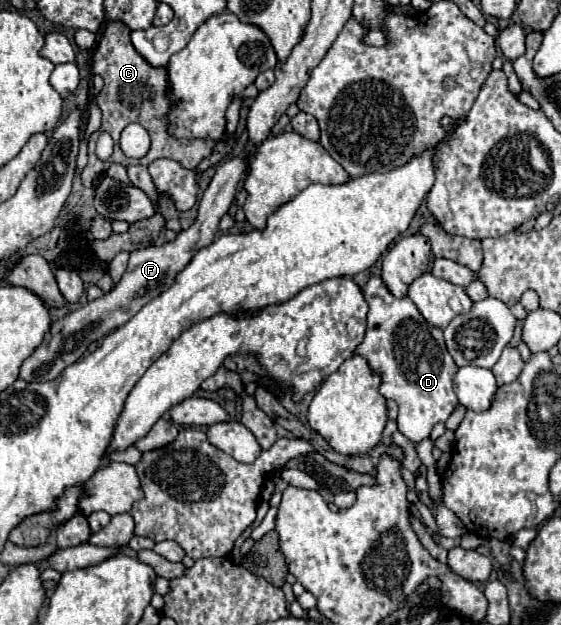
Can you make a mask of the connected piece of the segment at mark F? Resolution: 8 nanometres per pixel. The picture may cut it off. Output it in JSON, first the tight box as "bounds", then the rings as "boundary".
{"bounds":[19,158,247,382],"boundary":[[[231,158],[225,164],[221,164],[199,200],[197,220],[187,230],[181,230],[173,242],[131,252],[129,266],[127,266],[121,282],[111,292],[107,292],[103,298],[87,302],[85,306],[69,312],[65,318],[55,320],[49,334],[43,338],[41,346],[23,362],[19,378],[23,378],[25,382],[55,380],[61,370],[75,364],[85,354],[85,350],[89,348],[91,342],[101,340],[115,328],[129,322],[147,302],[151,302],[151,298],[155,298],[163,290],[167,290],[167,286],[171,286],[171,280],[175,280],[175,276],[191,262],[191,258],[197,254],[197,250],[201,250],[213,242],[219,220],[229,210],[237,184],[243,178],[245,170],[247,170],[247,162],[243,158]]]}

